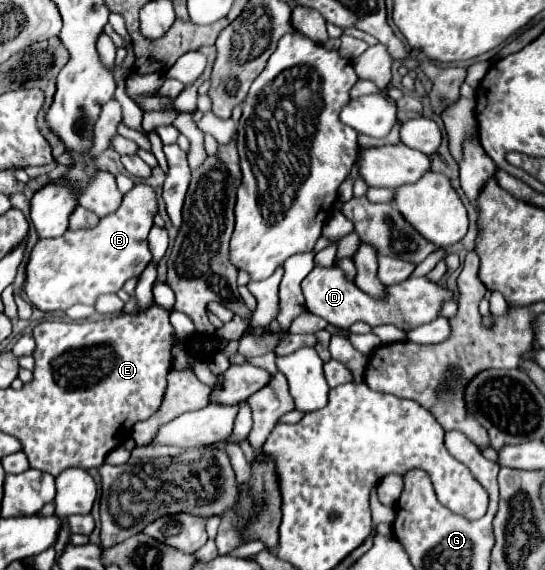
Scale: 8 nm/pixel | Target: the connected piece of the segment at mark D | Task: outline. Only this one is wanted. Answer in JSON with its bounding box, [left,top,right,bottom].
[302,265,454,332]

